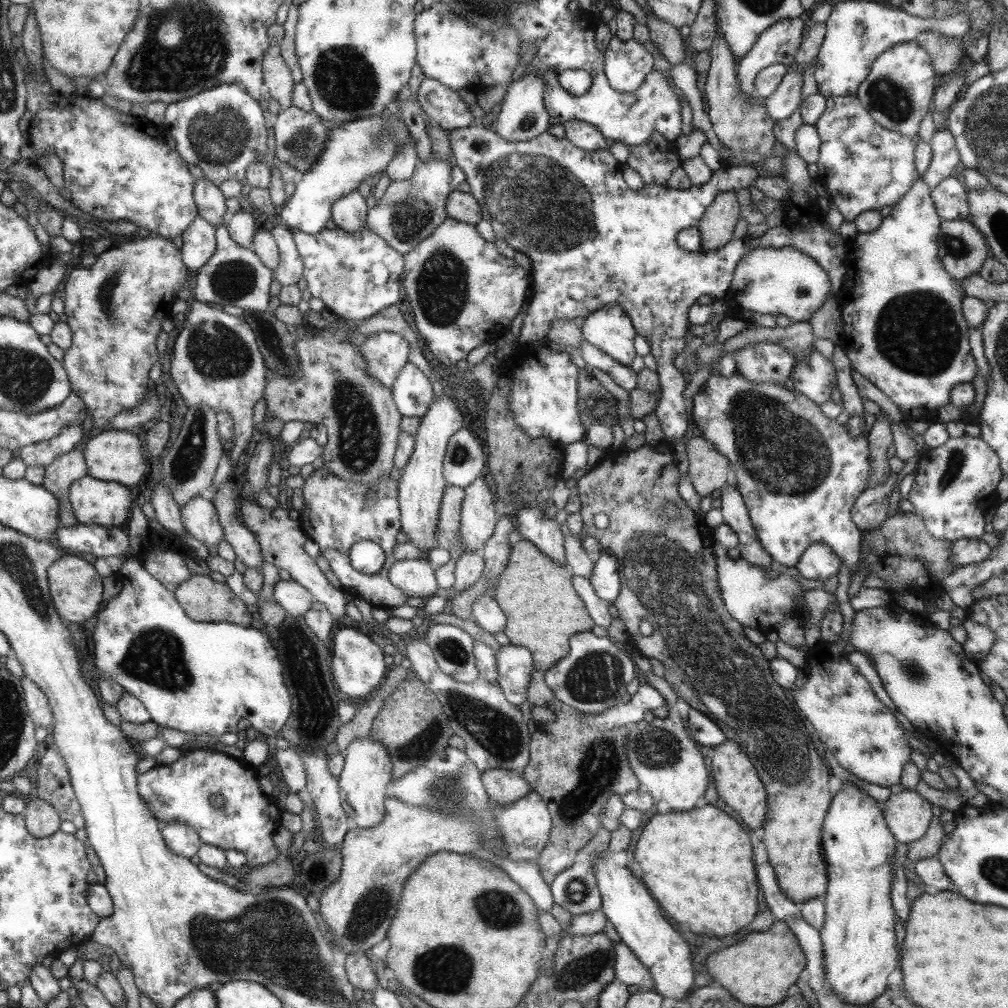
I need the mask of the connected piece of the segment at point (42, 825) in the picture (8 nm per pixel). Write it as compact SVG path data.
M40 796L28 800L24 815L31 832L41 839L54 836L63 827L63 817L55 805Z

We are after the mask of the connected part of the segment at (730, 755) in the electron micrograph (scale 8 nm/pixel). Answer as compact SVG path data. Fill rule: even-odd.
M726 739L726 742L714 747L712 760L712 776L720 798L736 810L750 828L760 828L766 818L766 790L748 756L735 741Z

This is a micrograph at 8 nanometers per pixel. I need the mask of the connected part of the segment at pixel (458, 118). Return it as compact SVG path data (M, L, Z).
M424 77L416 94L416 100L424 113L445 131L480 123L472 116L469 106L462 101L458 92L437 80Z

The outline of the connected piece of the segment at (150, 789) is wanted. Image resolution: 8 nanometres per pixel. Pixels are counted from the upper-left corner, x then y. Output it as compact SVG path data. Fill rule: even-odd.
M192 749L184 751L180 760L170 766L157 765L139 775L139 793L146 801L152 815L162 823L182 823L195 828L204 844L221 848L224 851L240 850L247 858L247 867L256 867L272 863L279 855L276 848L274 832L280 822L280 811L276 804L266 796L258 786L258 776L250 766L240 764L236 758L228 758L219 751ZM214 796L222 796L224 805L214 807L210 800Z

